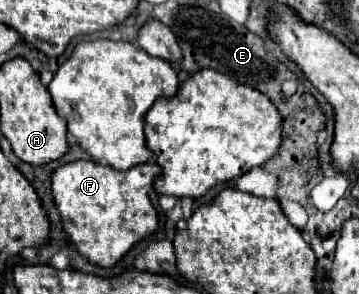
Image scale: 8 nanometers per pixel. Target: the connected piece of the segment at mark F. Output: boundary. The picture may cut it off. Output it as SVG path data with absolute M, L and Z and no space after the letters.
M77 160L59 166L51 174L53 202L63 230L81 256L97 266L111 268L135 242L159 230L161 210L157 206L157 192L153 190L153 178L159 172L161 168L151 162L121 172L107 164Z

